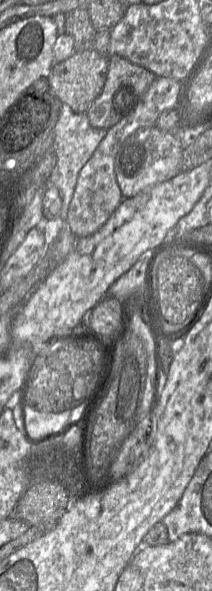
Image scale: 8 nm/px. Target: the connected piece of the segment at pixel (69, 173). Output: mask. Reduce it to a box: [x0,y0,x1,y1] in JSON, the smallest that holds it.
[50,104,107,221]

